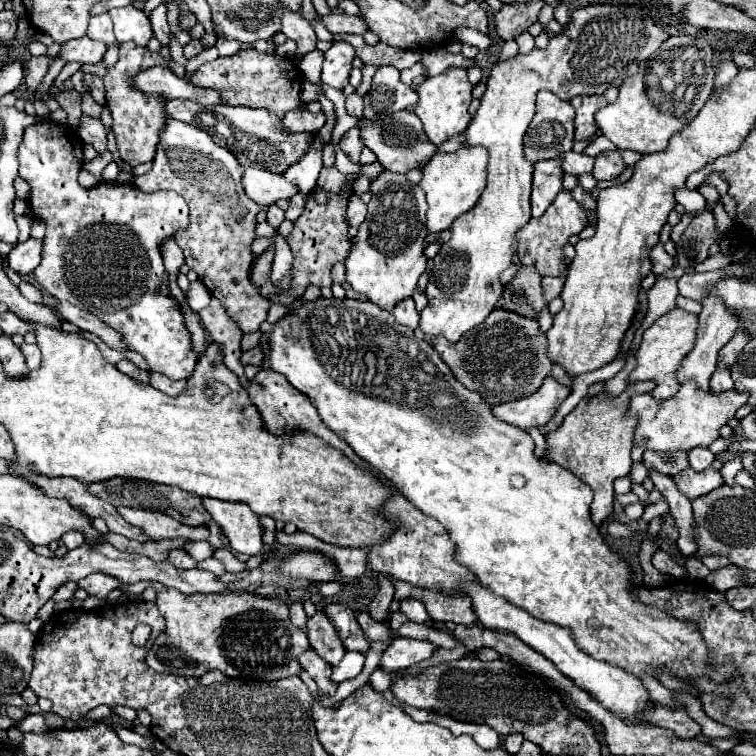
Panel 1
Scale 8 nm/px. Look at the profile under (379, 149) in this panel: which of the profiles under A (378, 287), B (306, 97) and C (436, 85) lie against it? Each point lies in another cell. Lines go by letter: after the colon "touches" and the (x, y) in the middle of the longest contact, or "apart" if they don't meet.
A: touches (394, 171)
B: apart
C: touches (424, 129)

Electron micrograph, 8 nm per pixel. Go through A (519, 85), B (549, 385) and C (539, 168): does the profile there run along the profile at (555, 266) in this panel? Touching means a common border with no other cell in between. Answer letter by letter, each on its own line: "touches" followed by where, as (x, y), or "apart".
A: touches (515, 237)
B: apart
C: touches (548, 207)

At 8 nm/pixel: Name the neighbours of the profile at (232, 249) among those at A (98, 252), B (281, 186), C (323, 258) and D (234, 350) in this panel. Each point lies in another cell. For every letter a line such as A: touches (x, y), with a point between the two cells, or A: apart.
A: touches (174, 192)
B: touches (245, 192)
C: touches (254, 282)
D: touches (229, 314)

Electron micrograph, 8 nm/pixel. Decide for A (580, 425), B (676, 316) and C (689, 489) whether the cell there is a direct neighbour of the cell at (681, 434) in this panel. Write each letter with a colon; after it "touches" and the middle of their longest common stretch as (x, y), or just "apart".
A: touches (635, 414)
B: touches (665, 398)
C: apart

